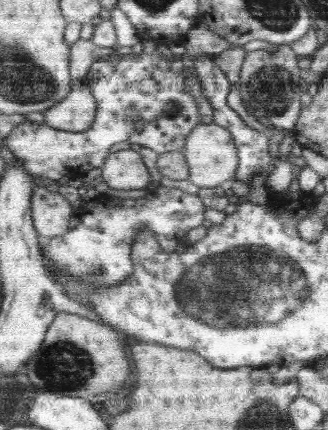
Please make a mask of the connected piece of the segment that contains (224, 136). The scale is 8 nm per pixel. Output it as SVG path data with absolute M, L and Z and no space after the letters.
M215 122L198 127L198 131L190 135L190 151L184 150L183 154L189 167L187 179L200 188L212 188L233 181L240 165L240 155L232 132Z

